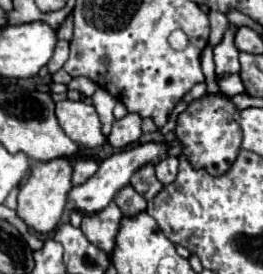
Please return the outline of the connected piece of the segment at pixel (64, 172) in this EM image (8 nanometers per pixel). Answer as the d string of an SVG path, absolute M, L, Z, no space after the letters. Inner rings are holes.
M65 157L37 163L31 171L31 177L19 191L19 205L17 205L19 217L39 233L51 233L57 227L61 213L67 205L67 195L73 189L71 177L73 177L73 163Z

